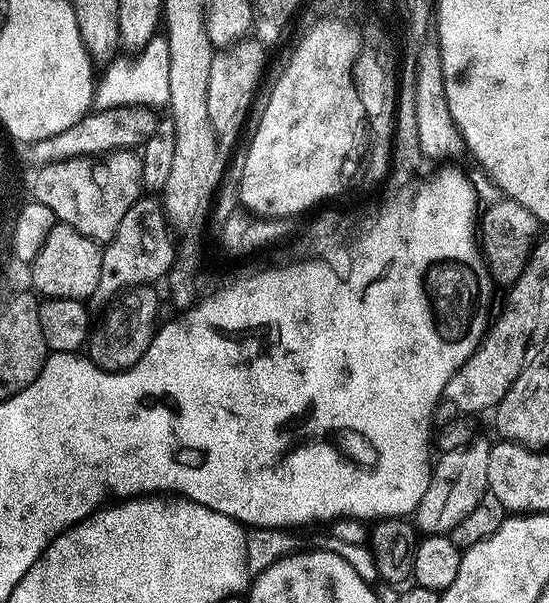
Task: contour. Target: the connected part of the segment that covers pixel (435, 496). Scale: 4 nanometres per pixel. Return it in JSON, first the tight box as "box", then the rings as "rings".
{"box":[415,440,489,535],"rings":[[[474,440],[458,450],[446,450],[440,455],[441,459],[438,462],[436,459],[429,475],[427,492],[423,492],[423,500],[419,500],[415,509],[415,519],[417,518],[415,526],[422,535],[448,535],[455,528],[455,524],[459,524],[459,520],[463,520],[463,516],[467,516],[467,512],[471,512],[471,508],[475,508],[475,504],[480,500],[482,494],[488,491],[487,456],[489,447],[488,441]]]}

